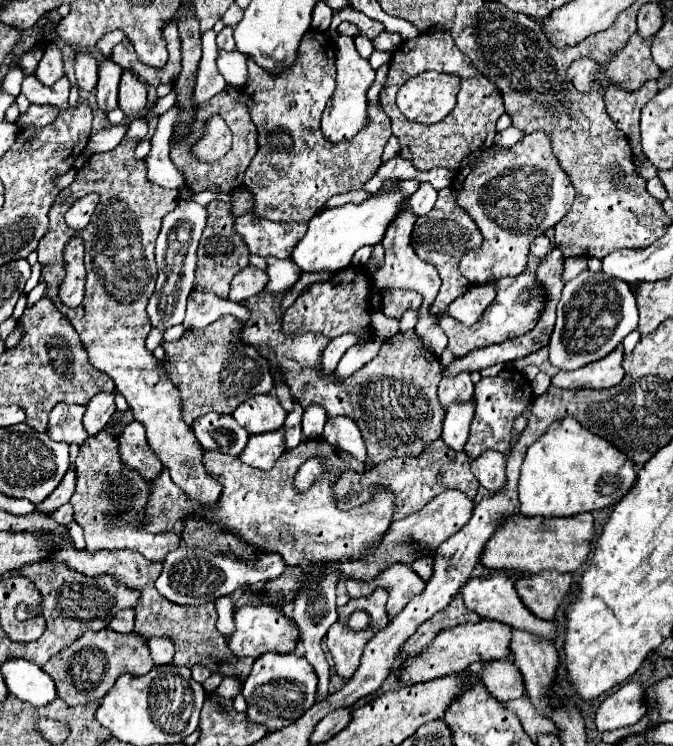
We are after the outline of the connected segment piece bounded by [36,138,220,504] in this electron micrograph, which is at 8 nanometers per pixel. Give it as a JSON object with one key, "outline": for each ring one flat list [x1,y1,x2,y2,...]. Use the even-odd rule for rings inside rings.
{"outline":[[124,138,114,150,92,154,76,170,76,180,58,194,50,210,50,232,40,240,36,250,38,262,42,264,40,282,48,284,44,296,50,298,76,332,80,332,90,364,114,380,118,394,132,406,134,418,144,424,148,444,160,456,164,468,168,468,174,484,178,484,190,500,214,504,220,496,220,484,210,478,202,466,204,450,192,428,182,420,180,392,168,380,162,364,144,346,150,332,146,304,156,282,154,244,160,234,162,218,178,204,178,192,160,188,146,178,146,162,134,156,138,142,138,138],[90,192,100,196,96,212,84,230,72,232,64,222,64,214,78,198],[74,234,78,234,86,246,88,280,84,302,78,308,68,308,58,298,58,286,64,278,62,252]]}

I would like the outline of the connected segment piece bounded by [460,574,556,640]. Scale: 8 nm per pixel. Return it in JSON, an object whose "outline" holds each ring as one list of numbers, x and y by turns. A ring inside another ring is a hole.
{"outline":[[492,574,488,578,470,578,462,588,460,588,460,594,462,594,462,600,466,604,468,610,476,612,480,618,490,618,490,620,498,620,502,624,508,624,512,628,518,628,518,630,526,630,530,634,536,634,540,638,548,638,552,640,554,638,554,632,556,632,556,626,554,622,546,622,546,620,540,620,536,618,524,604,522,600,518,598,516,590,514,590,514,580,504,576,504,574]]}

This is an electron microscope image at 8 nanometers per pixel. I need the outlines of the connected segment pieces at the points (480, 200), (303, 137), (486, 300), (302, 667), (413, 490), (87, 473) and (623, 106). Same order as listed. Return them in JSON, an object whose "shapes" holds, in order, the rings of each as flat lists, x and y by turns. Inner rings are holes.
{"shapes":[[[532,132,510,148,492,146,454,178,457,204,482,230,484,242,460,260,460,272,472,284,484,284,504,276,518,276,526,270,530,242,554,228,574,202,574,188,560,168,546,132]],[[310,30,304,36,294,66,280,76,270,76,248,60,250,80,244,88,244,96,252,122,258,128,258,152,244,174,244,186,254,194,252,212,258,218,308,222,330,196,358,190,382,164,380,156,392,130,380,104,368,103,368,128,362,128,352,140,332,144,322,136,320,116,336,84,334,60,334,44,318,30],[292,102,296,104,292,106]],[[484,284,484,286,470,286,470,290,456,298,446,310,446,316,452,316,454,320,460,320,462,324,474,324,476,320,480,320,480,316,484,314,484,310,488,308,488,304,492,304,494,300,494,288,492,284]],[[264,654,256,658,250,676,244,682,242,696,248,702,248,718,266,724,270,730,280,730,296,722,316,702,318,678,314,668,296,654]],[[442,438,436,442,430,442,426,446,426,450,422,452,422,456,418,458,390,458,386,462,382,462,380,466,374,466,372,470,358,474,354,470,344,470,338,480,334,482,334,492,332,496,338,496,338,490,360,490,364,488,366,492,352,500,354,506,366,504,370,500,370,488,376,486,384,486,388,488,392,494,396,494,396,508,392,518,400,520,404,516,410,516,412,512,420,512,432,498,436,498,438,494,446,492,446,490,460,490,464,492,470,500,476,498,478,486,476,486,476,478,470,470,470,458,466,456,466,452,452,452,452,448,448,448]],[[102,430,96,436,90,436,82,446,74,462,76,468,76,490,70,504,74,506,74,520,84,528,86,550,136,550,144,558,162,562,170,550,178,548,180,538,174,532,152,536,140,532,140,520,144,518,144,504,150,494,150,482,144,480,138,472,128,470,120,462,116,450,116,438]],[[648,80,636,92,624,92,620,88,608,88,606,108,612,122,630,138,630,146,636,154,642,154,640,148,640,112,656,96,656,80]]]}

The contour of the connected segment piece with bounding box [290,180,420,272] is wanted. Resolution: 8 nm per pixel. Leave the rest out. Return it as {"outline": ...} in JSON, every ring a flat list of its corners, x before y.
{"outline":[[400,180,392,188,380,190,360,204,344,204,340,208,330,208,316,214,308,222,308,234,298,242,298,246,290,254,290,260,294,260,302,272,318,272,318,270,338,272,346,268,352,262,352,256,358,248,382,242,388,224,398,216,398,212,404,208,412,192,416,192,416,186,420,186,418,180]]}

